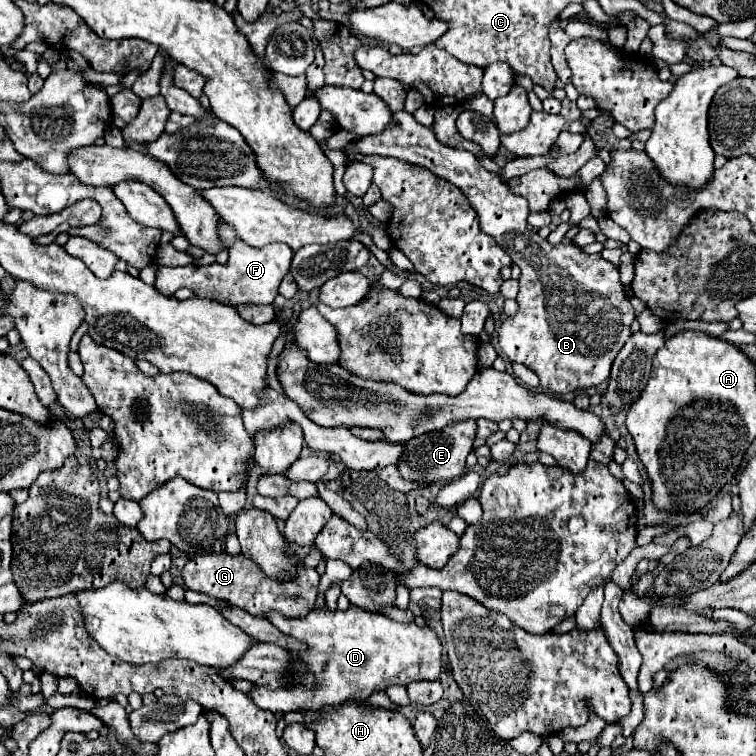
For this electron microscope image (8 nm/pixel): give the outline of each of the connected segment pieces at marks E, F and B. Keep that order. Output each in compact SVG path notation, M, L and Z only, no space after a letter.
M461 421L461 423L451 425L451 427L441 429L437 433L423 435L407 445L403 443L403 453L401 453L399 463L397 463L399 473L409 481L423 481L425 485L435 485L441 481L459 479L465 473L465 459L473 449L475 429L477 429L475 421Z
M237 241L229 249L229 261L225 265L211 263L211 265L185 265L185 267L159 267L155 287L163 295L173 295L177 289L187 287L197 297L237 305L271 305L279 295L279 283L289 271L293 259L291 247L283 243L267 245L263 249L253 249L243 241Z
M407 111L395 113L393 121L381 135L369 135L369 137L351 141L343 151L345 153L359 151L363 155L385 155L385 157L395 157L395 159L407 161L411 165L421 165L421 167L429 169L431 173L435 173L437 177L443 177L449 183L457 185L465 193L465 197L469 199L469 203L473 205L473 209L479 215L481 231L495 237L499 247L503 251L507 251L509 257L513 259L513 263L517 263L521 267L521 277L519 277L521 289L517 295L519 313L515 317L507 317L501 323L499 333L497 333L499 345L513 363L523 363L529 369L533 369L545 391L549 389L553 393L569 393L569 391L577 391L577 389L595 387L609 377L613 359L617 357L617 353L625 345L625 341L633 335L631 323L635 319L633 307L623 291L621 281L619 281L619 269L613 263L605 261L601 255L587 255L577 245L547 243L547 239L539 237L539 233L529 229L525 199L513 195L507 189L507 185L499 179L499 175L487 171L473 153L451 149L451 147L445 147L443 143L439 143L437 137L433 135L433 129L417 123L417 119Z

